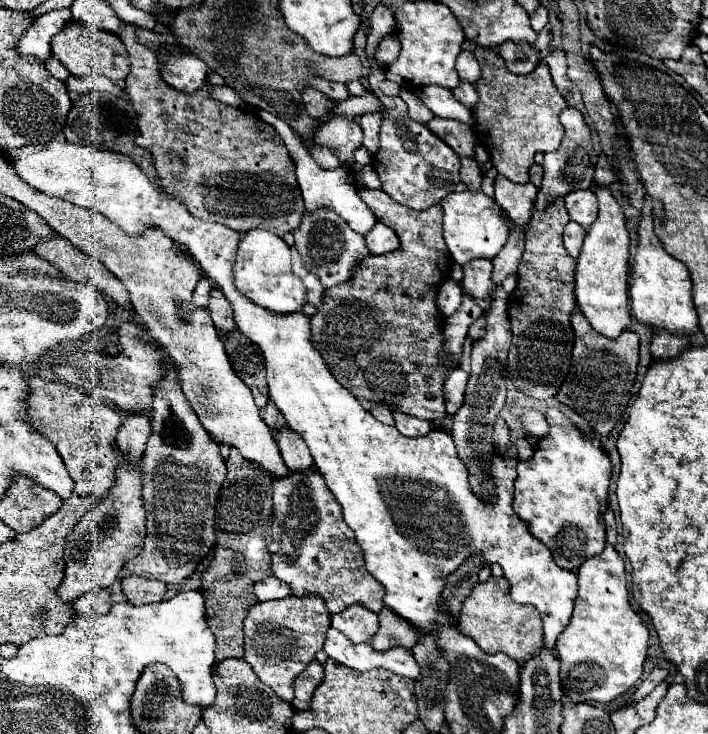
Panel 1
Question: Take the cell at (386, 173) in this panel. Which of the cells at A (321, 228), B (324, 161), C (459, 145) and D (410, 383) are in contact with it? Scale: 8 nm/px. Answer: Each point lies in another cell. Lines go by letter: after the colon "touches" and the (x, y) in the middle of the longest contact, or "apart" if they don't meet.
A: apart
B: apart
C: touches (442, 140)
D: touches (405, 205)

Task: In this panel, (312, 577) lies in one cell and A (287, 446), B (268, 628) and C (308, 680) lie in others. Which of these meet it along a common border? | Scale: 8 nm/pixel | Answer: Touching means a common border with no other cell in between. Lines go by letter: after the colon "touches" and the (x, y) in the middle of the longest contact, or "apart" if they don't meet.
A: touches (302, 471)
B: touches (317, 596)
C: apart

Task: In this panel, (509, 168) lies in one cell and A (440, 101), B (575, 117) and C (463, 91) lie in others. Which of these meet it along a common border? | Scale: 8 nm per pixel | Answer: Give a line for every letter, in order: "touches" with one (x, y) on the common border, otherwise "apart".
A: touches (472, 117)
B: touches (563, 131)
C: touches (477, 96)

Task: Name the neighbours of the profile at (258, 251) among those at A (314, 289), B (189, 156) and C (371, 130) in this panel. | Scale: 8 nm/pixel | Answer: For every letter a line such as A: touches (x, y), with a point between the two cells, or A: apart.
A: touches (306, 288)
B: touches (263, 229)
C: apart

